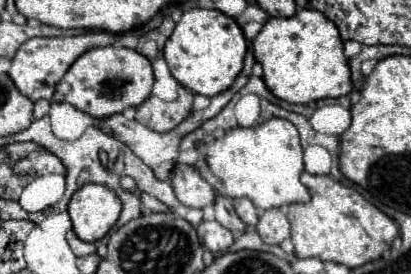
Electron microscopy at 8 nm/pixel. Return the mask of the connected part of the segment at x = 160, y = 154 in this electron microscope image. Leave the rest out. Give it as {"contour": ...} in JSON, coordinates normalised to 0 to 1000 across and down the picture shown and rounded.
{"contour":[[[601,193],[601,208],[596,208],[596,245],[591,245],[591,259],[582,266],[582,281],[572,288],[572,303],[552,325],[552,332],[543,332],[543,339],[533,339],[533,347],[523,347],[518,361],[513,361],[513,383],[504,391],[504,398],[494,398],[494,405],[474,405],[460,434],[450,434],[431,471],[421,471],[416,485],[382,485],[382,478],[367,478],[367,471],[358,471],[353,456],[343,456],[338,442],[314,442],[314,434],[304,434],[299,420],[270,420],[265,434],[241,434],[241,449],[255,464],[255,471],[265,471],[270,485],[275,485],[275,500],[280,507],[290,507],[290,515],[299,515],[353,602],[363,602],[372,624],[377,624],[377,639],[387,646],[387,653],[406,653],[411,639],[416,639],[416,617],[426,609],[426,595],[431,595],[431,544],[436,544],[436,515],[440,515],[440,500],[445,493],[455,493],[460,478],[470,478],[470,471],[479,471],[499,434],[509,434],[509,427],[523,427],[557,369],[562,369],[562,354],[601,303],[601,288],[606,288],[606,274],[611,274],[611,237],[616,237],[616,201],[611,193]]]}

